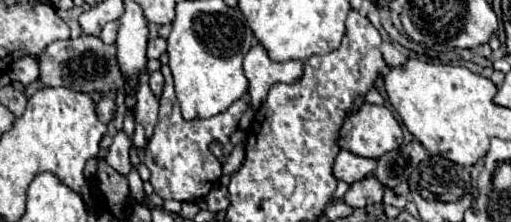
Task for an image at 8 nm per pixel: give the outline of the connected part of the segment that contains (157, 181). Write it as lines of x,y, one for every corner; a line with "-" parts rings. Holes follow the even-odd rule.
162,65
162,73
166,79
164,93
160,97
160,115
158,115
158,125
154,129
152,139
148,141
144,149
144,163
150,169
152,177
150,183
154,187
154,193
158,193
162,199
176,199
176,201
192,201
198,203
210,193
210,189
218,183
220,179
220,161
212,153
212,145
218,143
222,147
222,153
228,155
232,151
230,135
238,129
238,121
242,113
246,111
246,103
234,101
224,113
218,113
210,119
194,119
186,121
180,115
180,105
174,93
174,81
168,65
-
206,169
206,173
204,173

